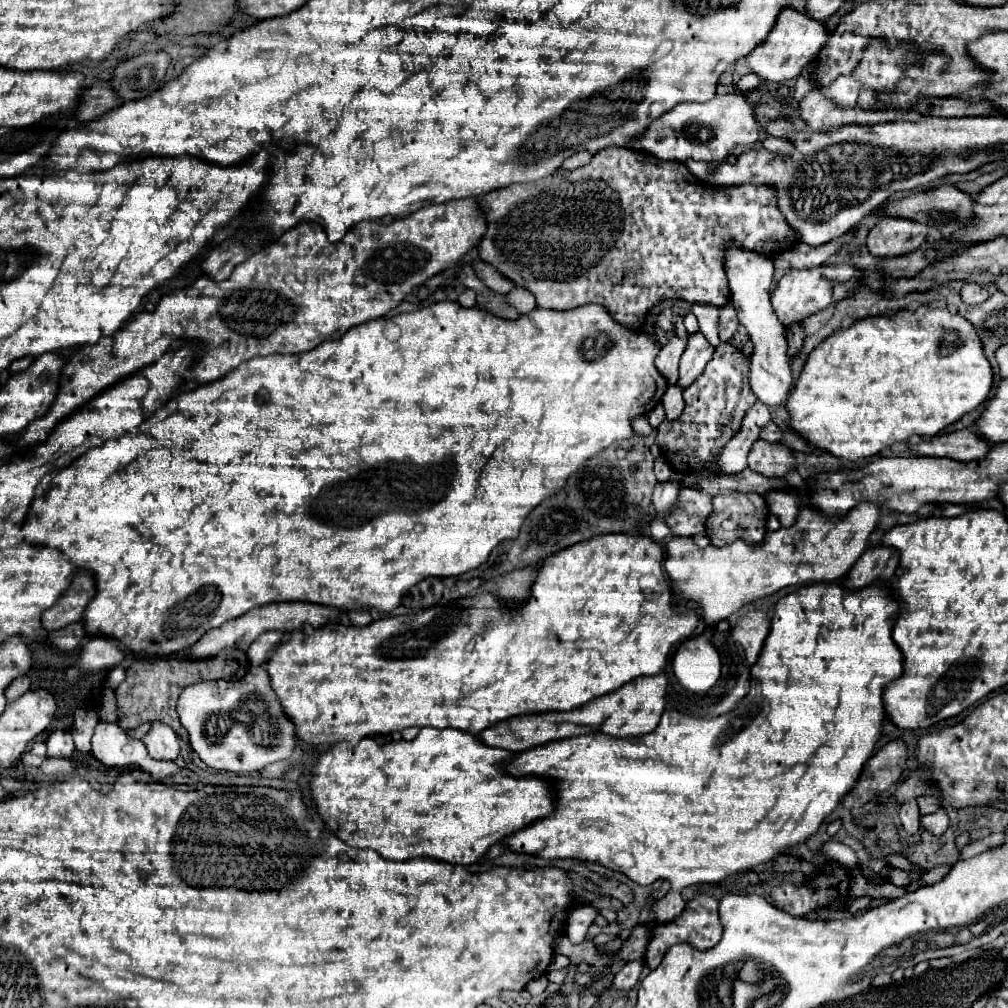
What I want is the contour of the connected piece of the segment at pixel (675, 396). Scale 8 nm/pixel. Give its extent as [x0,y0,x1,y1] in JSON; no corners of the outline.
[661,386,683,420]

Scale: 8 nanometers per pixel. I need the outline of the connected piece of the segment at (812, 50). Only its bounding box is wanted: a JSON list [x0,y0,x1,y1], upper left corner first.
[745,8,829,84]

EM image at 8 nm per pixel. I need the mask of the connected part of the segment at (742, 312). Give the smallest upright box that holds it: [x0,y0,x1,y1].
[725,246,793,406]

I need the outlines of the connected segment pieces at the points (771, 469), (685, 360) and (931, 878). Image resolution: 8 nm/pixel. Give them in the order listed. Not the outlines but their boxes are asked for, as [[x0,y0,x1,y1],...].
[[749,440,793,478],[677,332,715,390],[923,866,949,884]]

